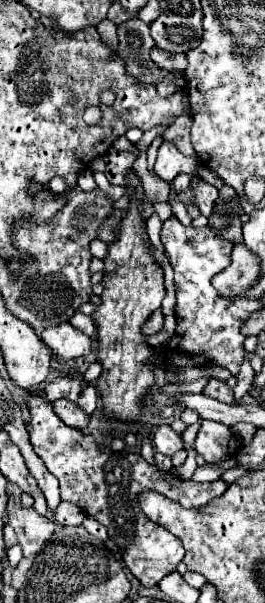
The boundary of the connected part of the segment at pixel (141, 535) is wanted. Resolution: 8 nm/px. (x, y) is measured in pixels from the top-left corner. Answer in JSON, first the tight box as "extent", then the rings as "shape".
{"extent":[25,393,229,587],"shape":[[[33,393],[25,401],[31,413],[27,421],[29,439],[33,441],[33,449],[41,457],[45,467],[59,479],[61,501],[75,503],[79,509],[85,511],[85,515],[105,525],[111,539],[125,549],[125,567],[141,581],[143,587],[155,587],[165,575],[177,569],[179,561],[185,555],[185,549],[173,533],[153,523],[139,509],[137,496],[150,489],[187,509],[197,509],[207,505],[213,497],[219,497],[229,487],[229,483],[225,483],[223,479],[217,479],[213,483],[195,483],[177,479],[169,471],[153,471],[137,451],[111,451],[109,447],[99,445],[91,435],[67,427],[55,415],[53,405],[41,393]]]}

